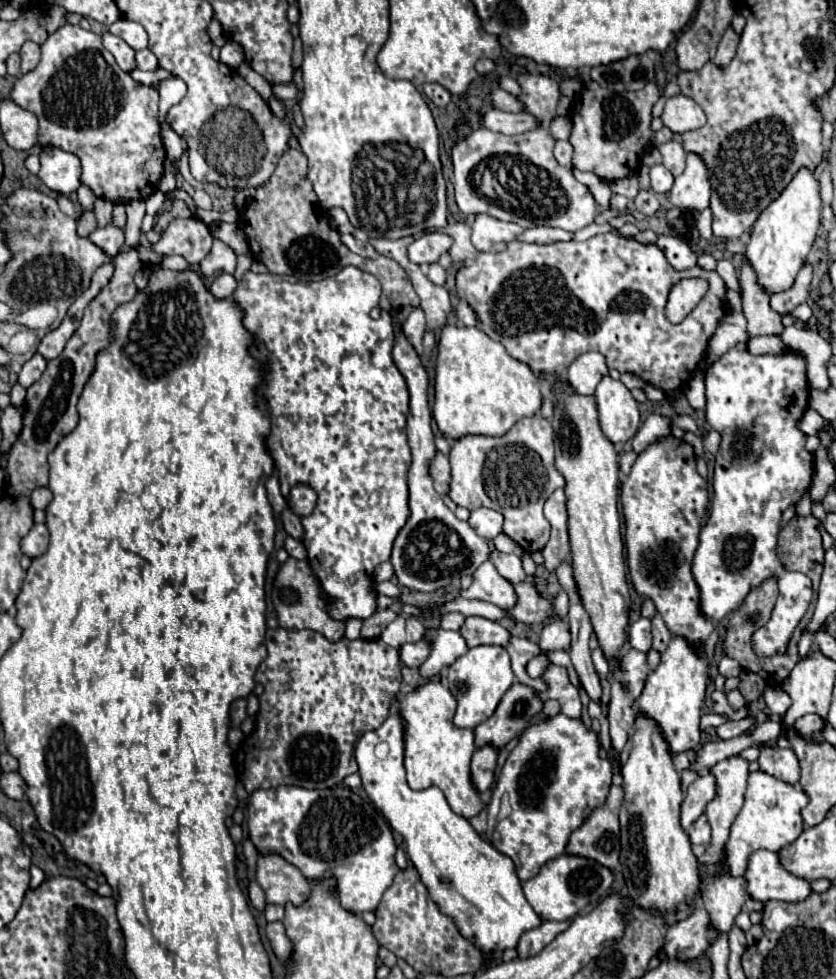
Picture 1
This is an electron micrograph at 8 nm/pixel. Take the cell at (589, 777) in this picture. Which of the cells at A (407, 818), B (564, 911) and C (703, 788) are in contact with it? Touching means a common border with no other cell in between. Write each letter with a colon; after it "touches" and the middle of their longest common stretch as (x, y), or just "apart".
A: touches (504, 854)
B: touches (542, 866)
C: apart

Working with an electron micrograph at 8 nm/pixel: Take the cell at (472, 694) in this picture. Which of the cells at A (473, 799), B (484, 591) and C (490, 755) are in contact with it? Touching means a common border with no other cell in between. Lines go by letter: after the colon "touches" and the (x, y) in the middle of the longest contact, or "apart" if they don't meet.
A: touches (455, 710)
B: apart
C: apart

